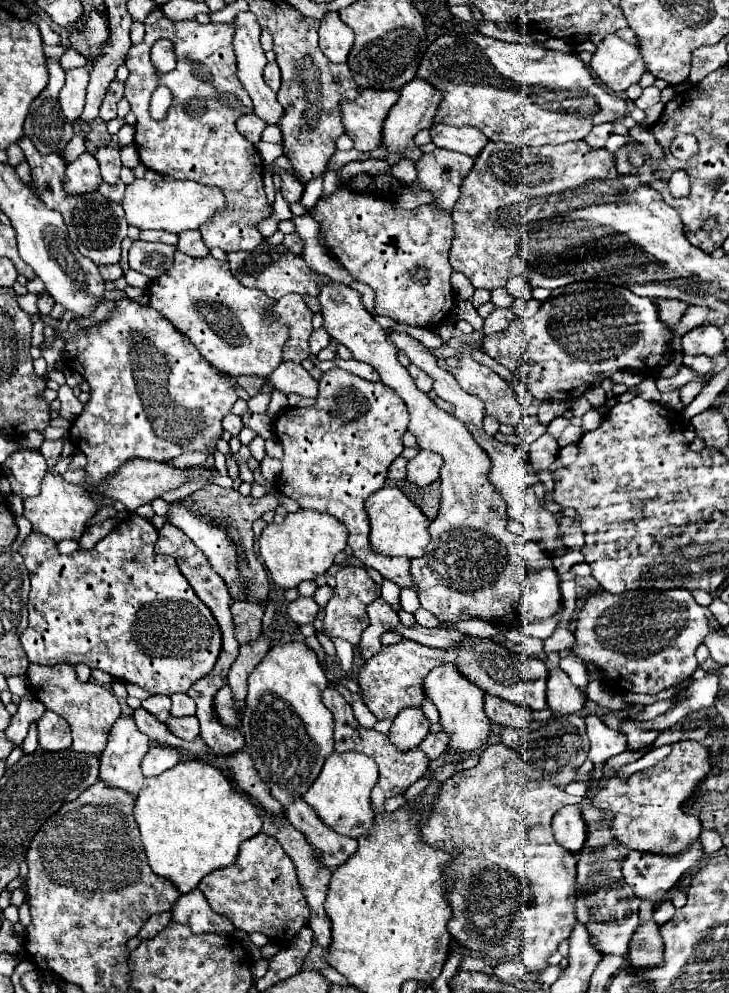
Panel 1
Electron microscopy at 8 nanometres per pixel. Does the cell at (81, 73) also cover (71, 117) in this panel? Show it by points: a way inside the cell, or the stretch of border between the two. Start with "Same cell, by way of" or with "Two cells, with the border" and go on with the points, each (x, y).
Same cell, by way of (79, 95)

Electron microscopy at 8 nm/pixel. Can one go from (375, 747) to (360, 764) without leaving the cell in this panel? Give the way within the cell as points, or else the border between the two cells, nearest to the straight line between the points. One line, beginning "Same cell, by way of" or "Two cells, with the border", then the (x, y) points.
Two cells, with the border (334, 751), (343, 753), (354, 750), (355, 752), (371, 756), (377, 763), (379, 781), (375, 784), (370, 795), (372, 809), (376, 815)

